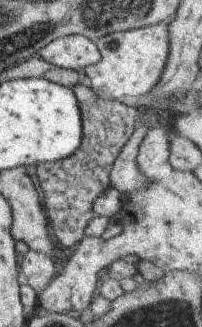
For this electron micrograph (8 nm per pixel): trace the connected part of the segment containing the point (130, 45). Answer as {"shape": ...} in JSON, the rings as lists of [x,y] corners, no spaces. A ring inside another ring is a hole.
{"shape":[[[169,22],[104,35],[94,43],[100,52],[101,60],[96,65],[88,66],[82,71],[88,80],[87,85],[96,94],[98,91],[101,94],[108,93],[111,100],[123,101],[135,96],[146,96],[155,85],[159,84],[165,72],[171,48]]]}

